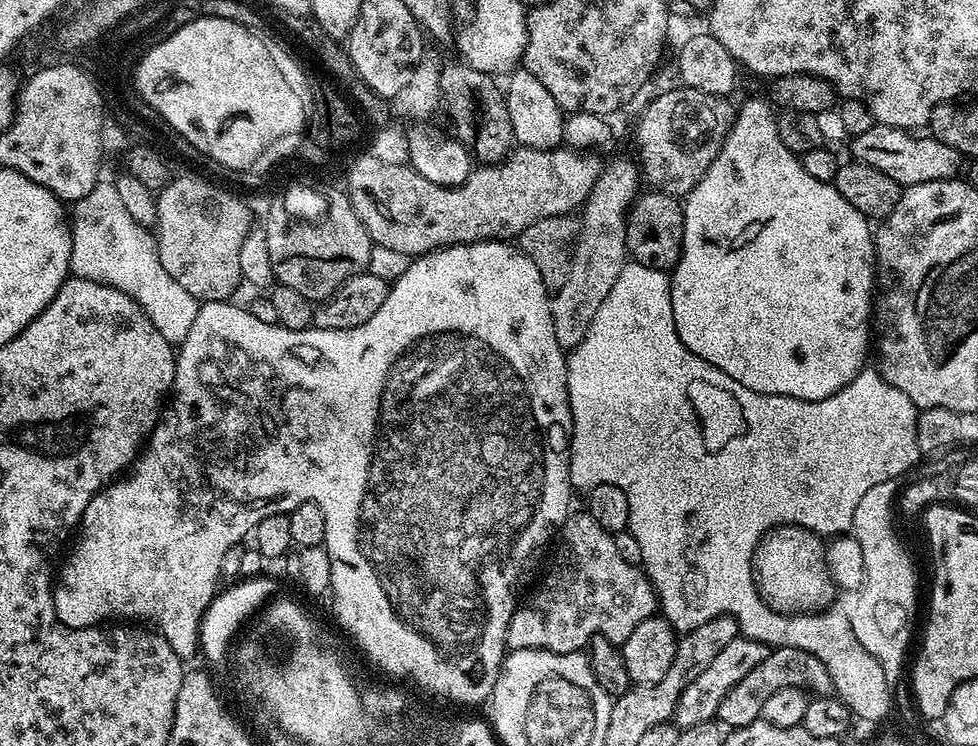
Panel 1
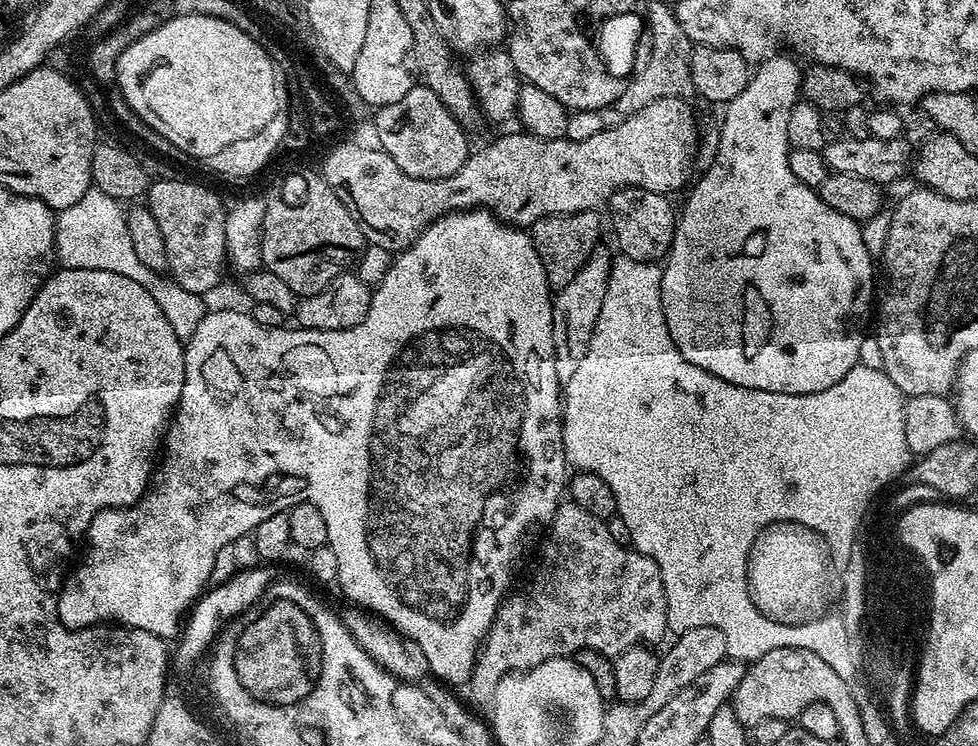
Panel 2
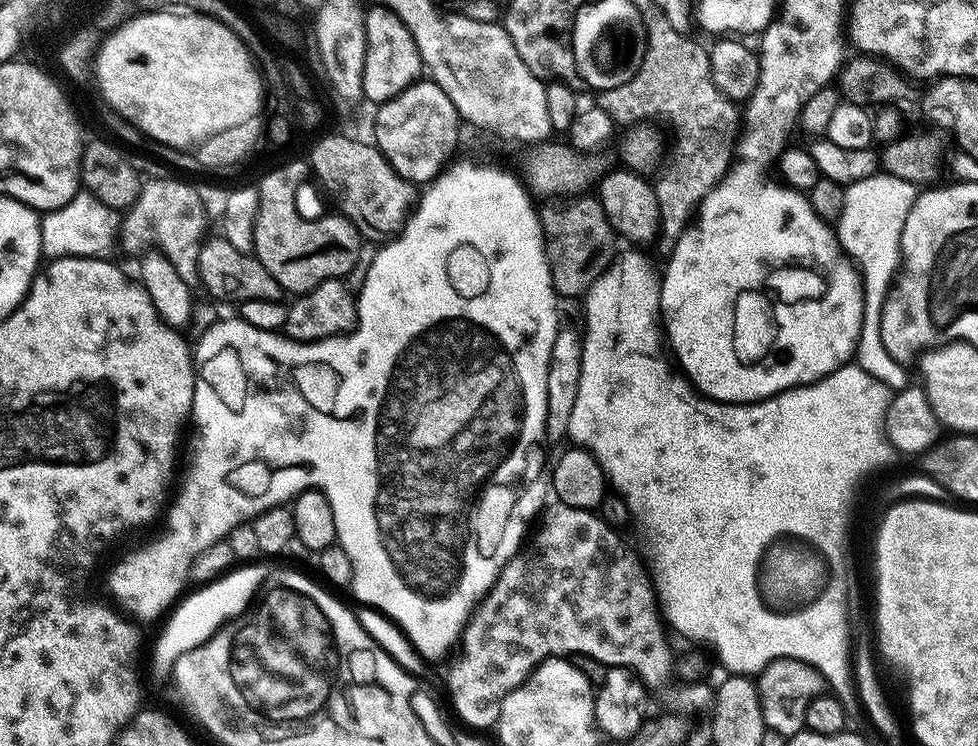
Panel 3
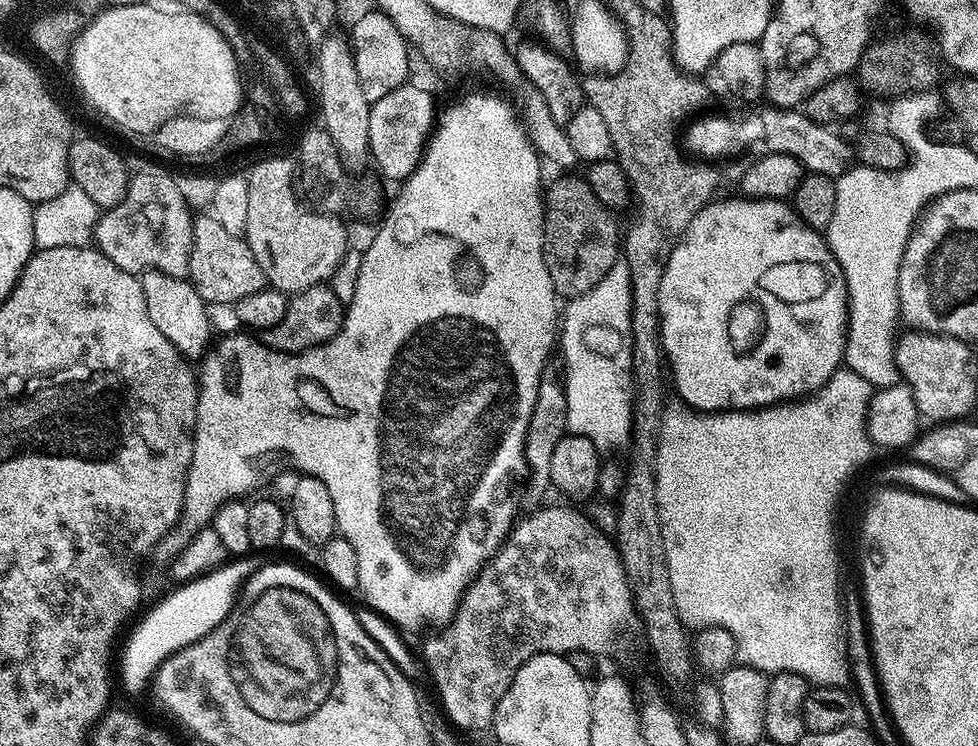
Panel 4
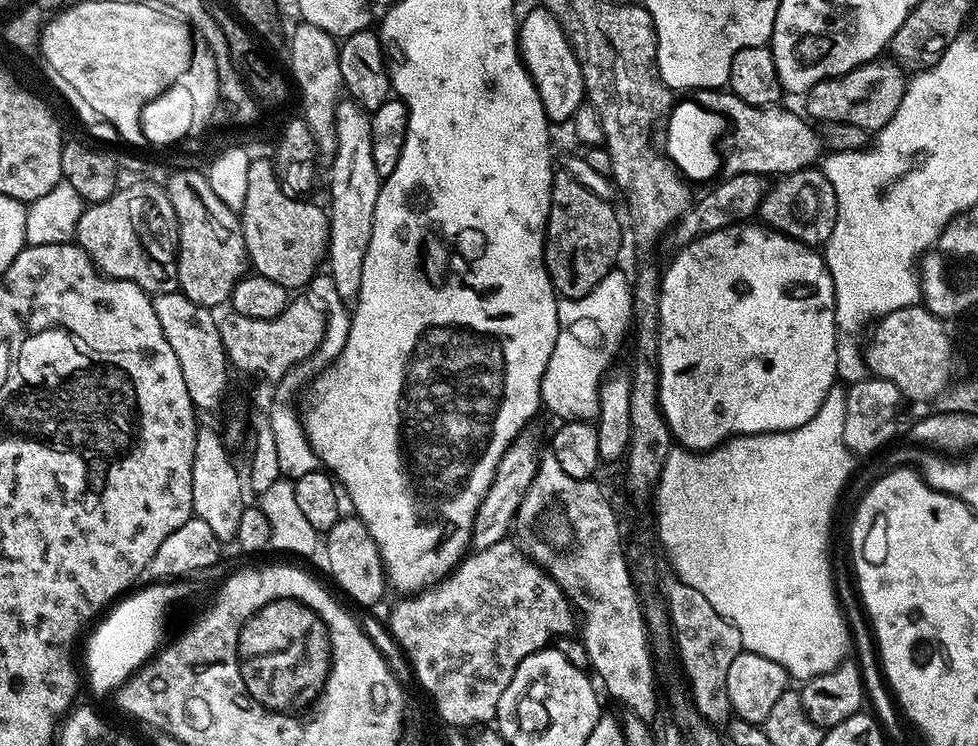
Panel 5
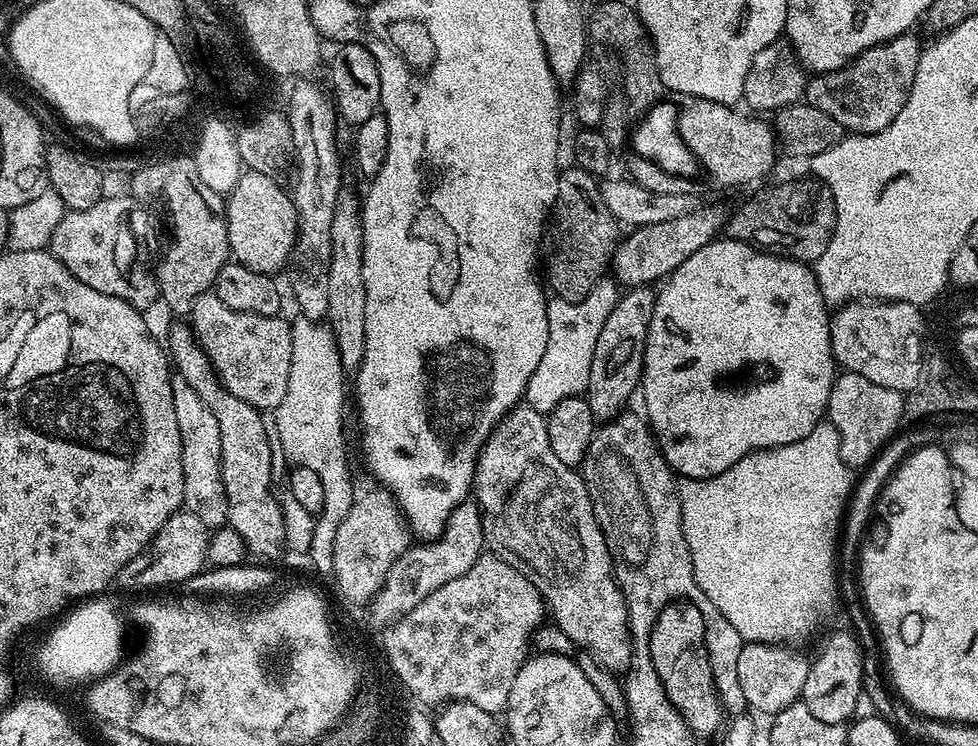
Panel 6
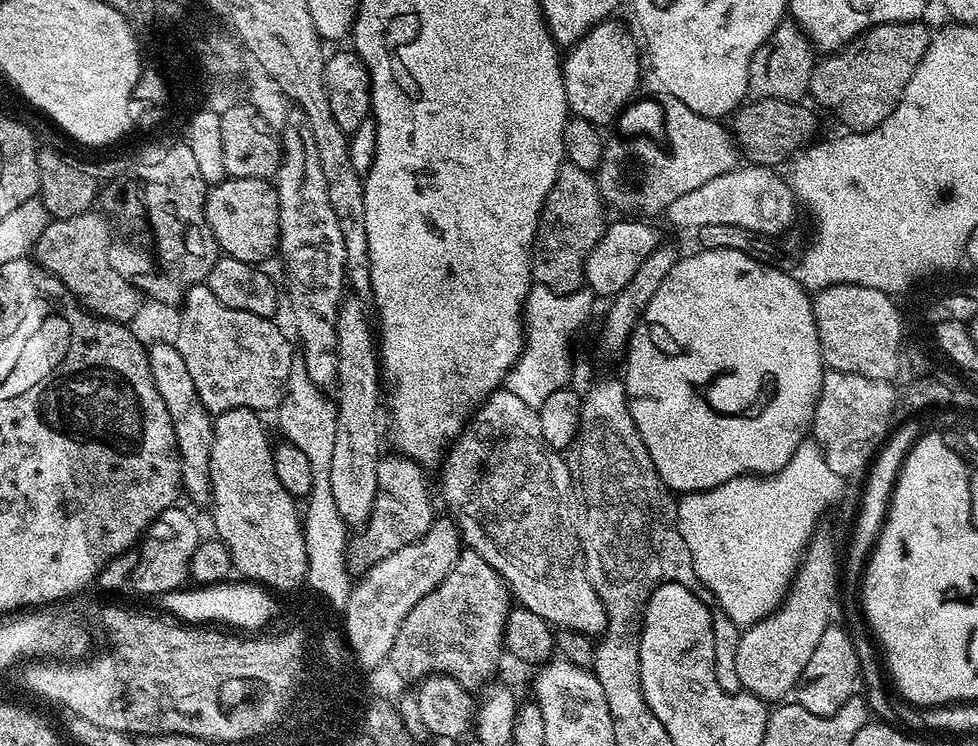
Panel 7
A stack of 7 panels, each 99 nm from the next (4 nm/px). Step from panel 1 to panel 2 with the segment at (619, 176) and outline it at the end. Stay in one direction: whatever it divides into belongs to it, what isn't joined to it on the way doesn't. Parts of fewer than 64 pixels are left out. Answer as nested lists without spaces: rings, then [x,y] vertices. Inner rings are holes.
[[[598,246],[586,258],[582,270],[566,282],[566,286],[559,289],[552,298],[552,333],[554,334],[554,374],[558,374],[558,382],[565,385],[570,378],[578,371],[586,350],[590,350],[590,338],[594,334],[594,326],[598,322],[598,314],[602,311],[602,301],[606,299],[606,286],[610,282],[610,270],[612,269],[613,253],[608,253],[604,246]]]

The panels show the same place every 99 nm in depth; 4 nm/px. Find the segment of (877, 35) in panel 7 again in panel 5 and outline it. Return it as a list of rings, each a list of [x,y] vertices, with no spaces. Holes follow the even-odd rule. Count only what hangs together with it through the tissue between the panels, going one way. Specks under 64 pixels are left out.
[[[877,58],[846,74],[815,84],[803,97],[805,108],[803,111],[813,121],[820,120],[819,122],[824,124],[846,122],[850,126],[858,126],[866,130],[869,134],[875,134],[888,125],[890,118],[894,118],[898,106],[902,106],[908,81],[909,77],[905,69],[901,68],[895,60]]]

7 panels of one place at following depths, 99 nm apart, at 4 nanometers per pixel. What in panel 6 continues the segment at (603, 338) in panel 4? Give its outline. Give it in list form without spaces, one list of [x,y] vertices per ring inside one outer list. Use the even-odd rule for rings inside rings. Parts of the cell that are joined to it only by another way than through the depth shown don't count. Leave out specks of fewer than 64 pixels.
[[[605,278],[595,284],[590,294],[586,294],[586,298],[581,300],[548,300],[546,350],[542,354],[542,362],[538,362],[538,370],[534,370],[524,392],[527,407],[547,414],[566,398],[581,395],[587,389],[594,348],[598,346],[598,334],[602,334],[602,326],[606,326],[606,318],[610,318],[610,310],[614,310],[617,299],[617,285]]]

